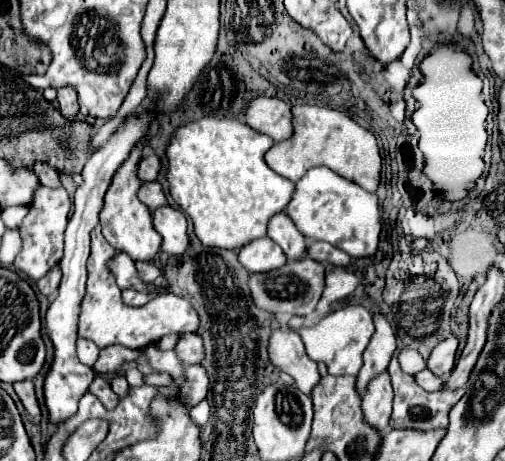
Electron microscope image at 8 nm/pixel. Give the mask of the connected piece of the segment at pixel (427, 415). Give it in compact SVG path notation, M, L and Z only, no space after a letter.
M392 357L388 365L388 375L392 379L392 389L394 389L394 411L390 419L390 427L396 429L420 429L420 431L430 431L430 429L442 429L448 425L448 413L454 407L458 399L462 399L464 389L454 389L454 391L438 391L438 393L428 393L418 383L414 381L412 375L404 373L398 365L398 359Z

